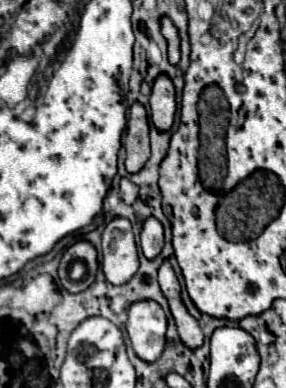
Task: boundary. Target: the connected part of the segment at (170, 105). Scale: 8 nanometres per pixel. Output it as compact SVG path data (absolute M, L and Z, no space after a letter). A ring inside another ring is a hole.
M160 73L154 79L150 95L152 121L160 131L168 131L174 123L174 113L176 113L176 93L172 79L166 73Z

